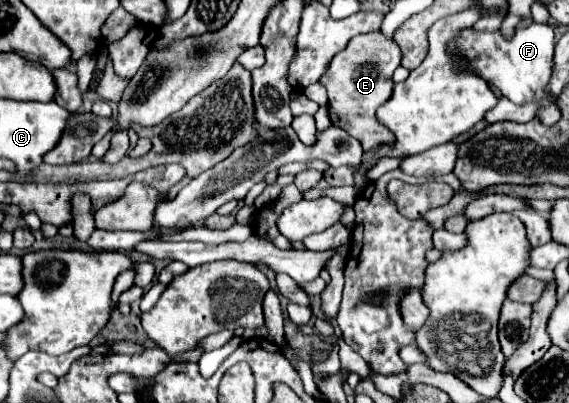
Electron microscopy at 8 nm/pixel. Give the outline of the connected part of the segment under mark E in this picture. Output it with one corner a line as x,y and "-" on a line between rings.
374,30
354,36
352,42
348,42
348,46
330,60
328,70
320,78
320,84
324,84
328,90
328,110
332,124
360,140
364,150
392,142
390,130
384,130
384,126
376,122
374,114
376,108
384,104
392,94
392,72
400,66
400,58
402,56
398,44
384,36
382,30

